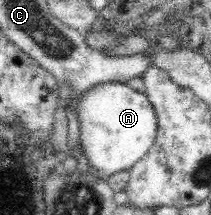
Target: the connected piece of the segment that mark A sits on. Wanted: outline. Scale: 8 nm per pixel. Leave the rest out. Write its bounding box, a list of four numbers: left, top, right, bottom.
[77,83,157,176]

